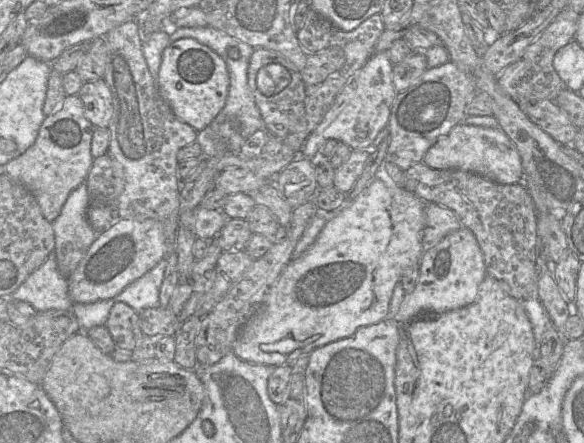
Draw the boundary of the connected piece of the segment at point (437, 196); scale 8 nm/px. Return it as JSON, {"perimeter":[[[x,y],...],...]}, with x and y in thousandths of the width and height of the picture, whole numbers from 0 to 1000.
{"perimeter":[[[724,366],[692,386],[690,424],[728,458],[774,474],[815,535],[825,564],[834,623],[861,637],[890,679],[921,675],[920,479],[896,413],[853,415],[815,391],[743,384]]]}

